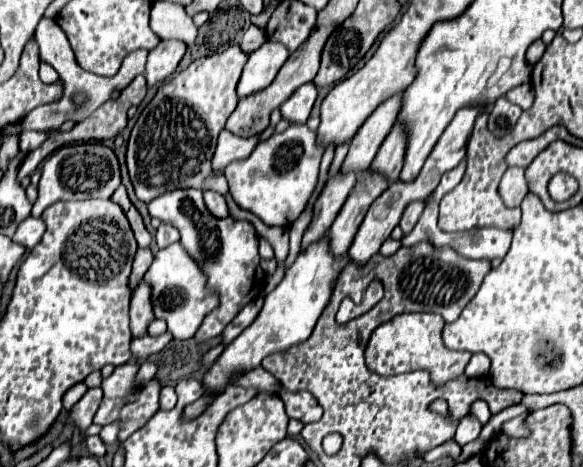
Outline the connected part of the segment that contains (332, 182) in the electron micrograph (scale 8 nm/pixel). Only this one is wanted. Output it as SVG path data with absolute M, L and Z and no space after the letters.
M338 174L332 176L326 184L326 188L322 190L322 194L318 196L316 204L314 204L314 212L312 212L312 222L308 224L304 236L302 236L302 244L300 244L300 252L306 252L306 248L314 242L318 242L328 228L332 226L332 222L336 220L340 208L344 206L350 190L356 184L356 176L344 176L342 180L338 180Z

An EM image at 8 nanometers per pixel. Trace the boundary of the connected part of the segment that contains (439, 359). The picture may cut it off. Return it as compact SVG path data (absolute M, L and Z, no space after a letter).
M398 314L374 330L366 346L366 366L378 376L394 376L412 370L426 370L432 384L442 386L464 374L470 352L450 350L442 342L444 318L438 314Z

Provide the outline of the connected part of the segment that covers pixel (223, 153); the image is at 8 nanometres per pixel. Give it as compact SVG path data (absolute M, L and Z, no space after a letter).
M222 130L218 136L214 160L212 160L214 170L224 170L234 160L246 160L258 142L260 142L260 134L250 138L240 138L230 134L228 130Z

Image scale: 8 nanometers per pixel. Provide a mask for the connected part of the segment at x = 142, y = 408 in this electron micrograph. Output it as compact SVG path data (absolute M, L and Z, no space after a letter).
M130 360L118 368L114 368L114 372L107 378L102 380L102 390L104 390L104 398L102 404L93 418L94 424L106 426L110 422L122 420L124 426L120 430L120 440L126 440L134 430L138 430L156 410L158 410L158 394L160 394L160 384L156 380L144 384L144 386L136 386L134 384L134 376L138 372L140 364L136 360Z

